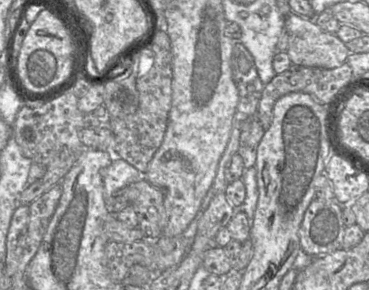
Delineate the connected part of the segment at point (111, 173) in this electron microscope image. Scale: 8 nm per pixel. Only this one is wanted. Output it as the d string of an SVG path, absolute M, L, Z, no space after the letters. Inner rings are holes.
M114 157L112 163L101 169L100 173L103 179L105 203L106 198L115 191L145 179L145 173L141 173L119 157Z

